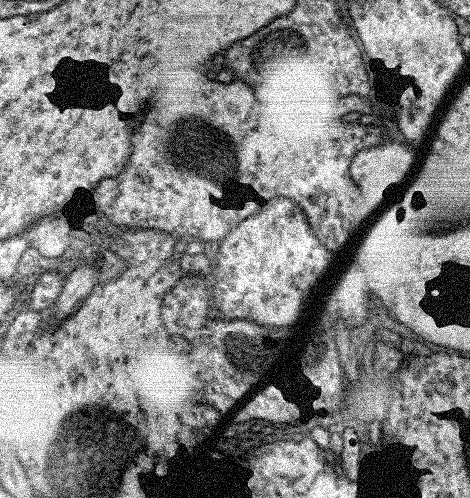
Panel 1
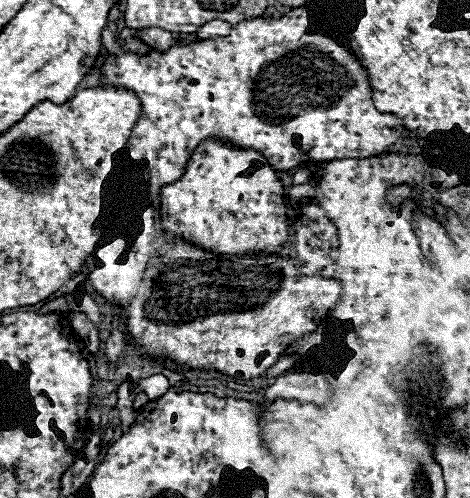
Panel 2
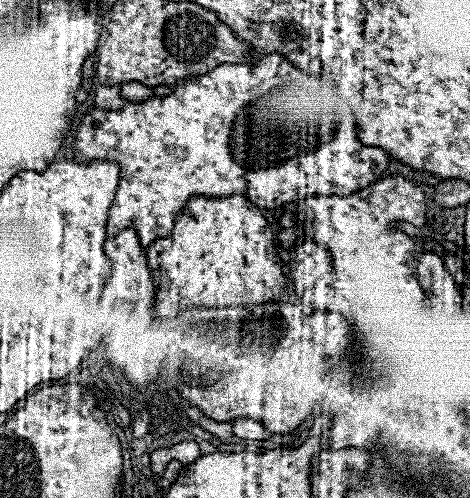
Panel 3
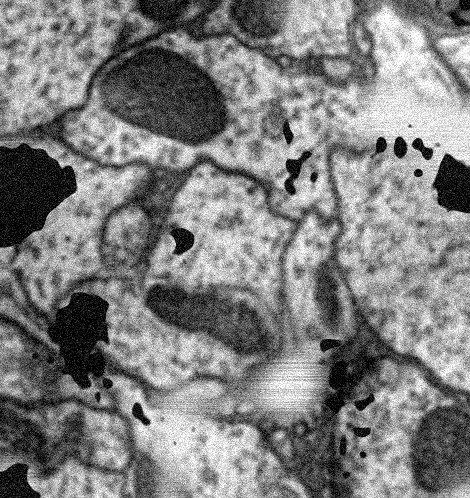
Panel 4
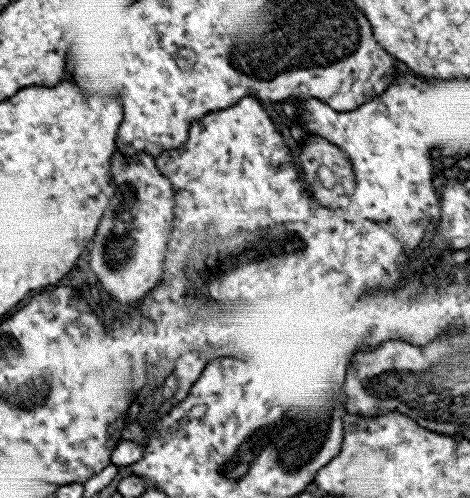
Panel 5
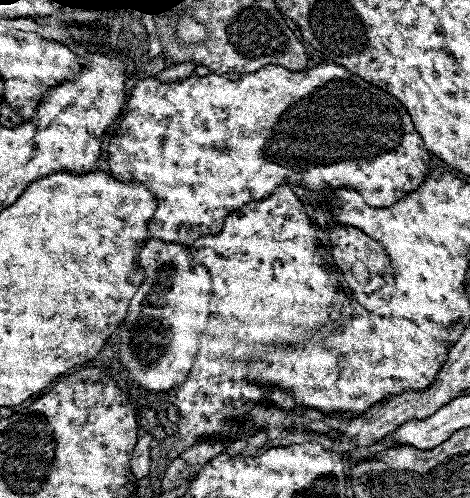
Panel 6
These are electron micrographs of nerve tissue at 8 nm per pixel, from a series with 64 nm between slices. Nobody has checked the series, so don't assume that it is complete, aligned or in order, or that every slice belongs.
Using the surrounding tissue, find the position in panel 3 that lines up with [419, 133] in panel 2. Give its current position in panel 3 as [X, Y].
[404, 165]

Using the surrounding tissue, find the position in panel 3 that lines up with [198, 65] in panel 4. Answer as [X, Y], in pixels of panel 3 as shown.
[249, 93]

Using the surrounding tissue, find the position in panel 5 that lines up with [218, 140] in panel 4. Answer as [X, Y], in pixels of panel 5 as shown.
[240, 78]

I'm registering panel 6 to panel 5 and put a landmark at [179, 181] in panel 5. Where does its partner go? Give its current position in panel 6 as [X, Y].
[214, 269]

